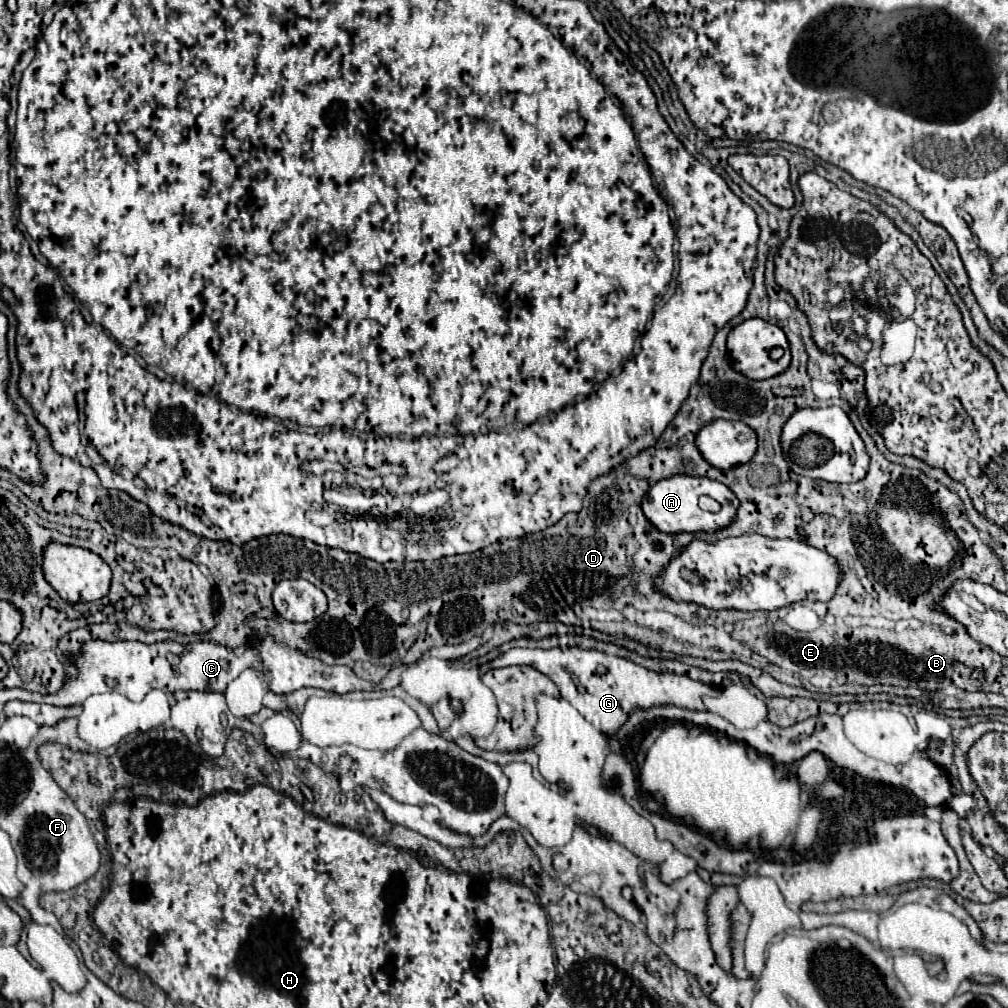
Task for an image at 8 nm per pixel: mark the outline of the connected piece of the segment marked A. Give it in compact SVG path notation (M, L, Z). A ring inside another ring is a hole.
M679 474L679 476L659 480L657 484L653 484L649 488L649 492L643 496L643 502L641 502L641 510L643 510L645 518L655 528L659 528L661 532L667 532L667 534L715 532L715 530L725 528L727 524L731 524L735 520L737 506L739 506L739 500L735 498L735 494L725 484L711 480L711 478L697 478L697 476L687 476L687 474ZM701 494L715 498L721 504L721 510L715 512L715 514L701 510L699 504L697 504L697 498Z

